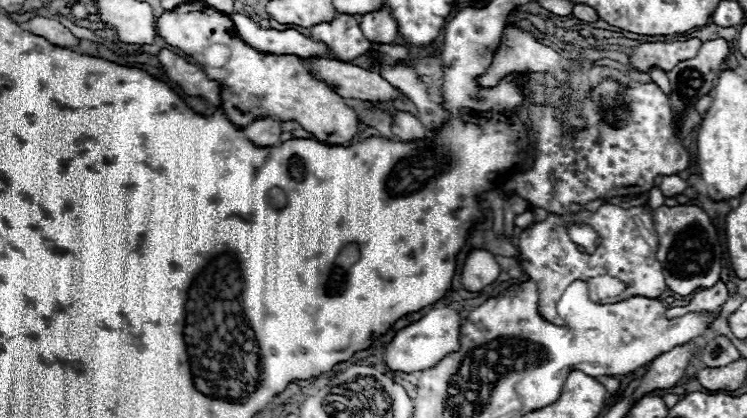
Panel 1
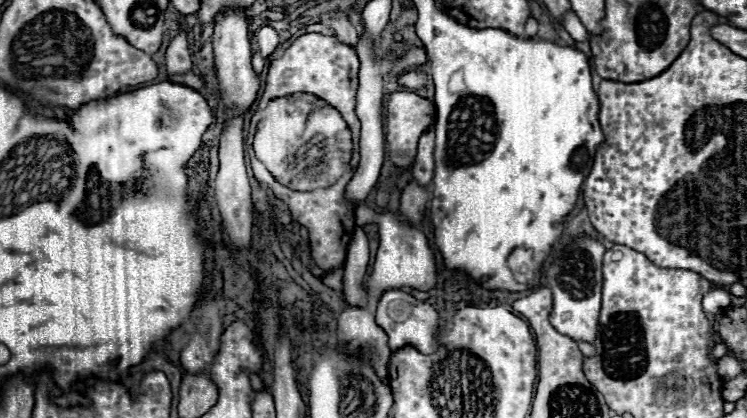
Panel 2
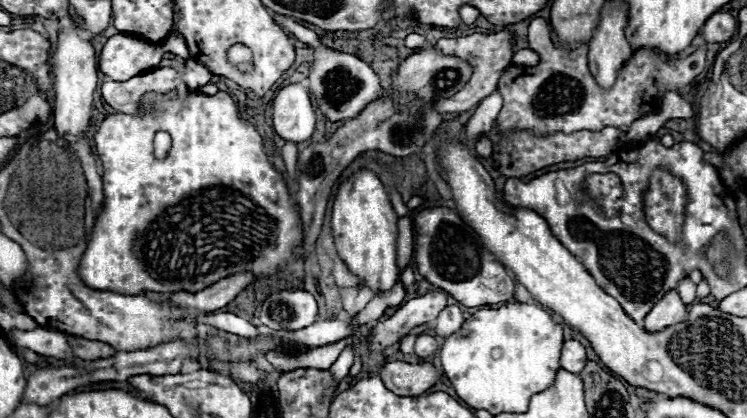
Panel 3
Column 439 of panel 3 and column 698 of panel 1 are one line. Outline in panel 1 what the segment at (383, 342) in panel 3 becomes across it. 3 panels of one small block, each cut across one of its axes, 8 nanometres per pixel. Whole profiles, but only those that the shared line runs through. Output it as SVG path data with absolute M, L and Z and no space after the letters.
M724 282L714 284L712 288L700 290L688 304L690 312L706 312L706 310L720 310L720 306L728 300L728 288Z

